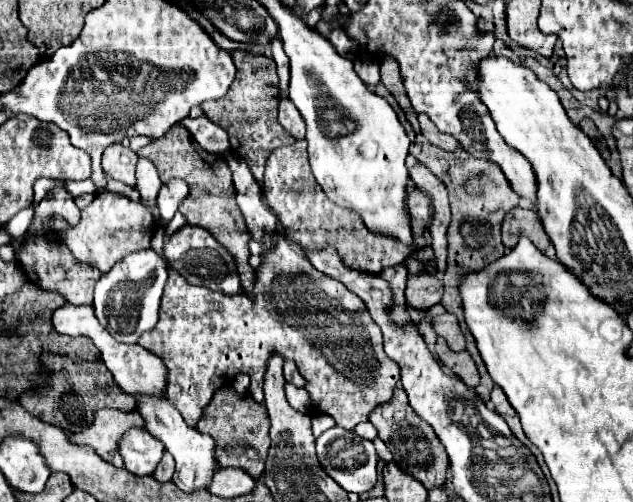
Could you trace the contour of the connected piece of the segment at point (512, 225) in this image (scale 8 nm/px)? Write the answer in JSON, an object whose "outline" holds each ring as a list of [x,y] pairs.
{"outline":[[[513,208],[503,220],[503,244],[513,248],[521,236],[527,236],[541,252],[545,252],[551,244],[535,210]]]}

